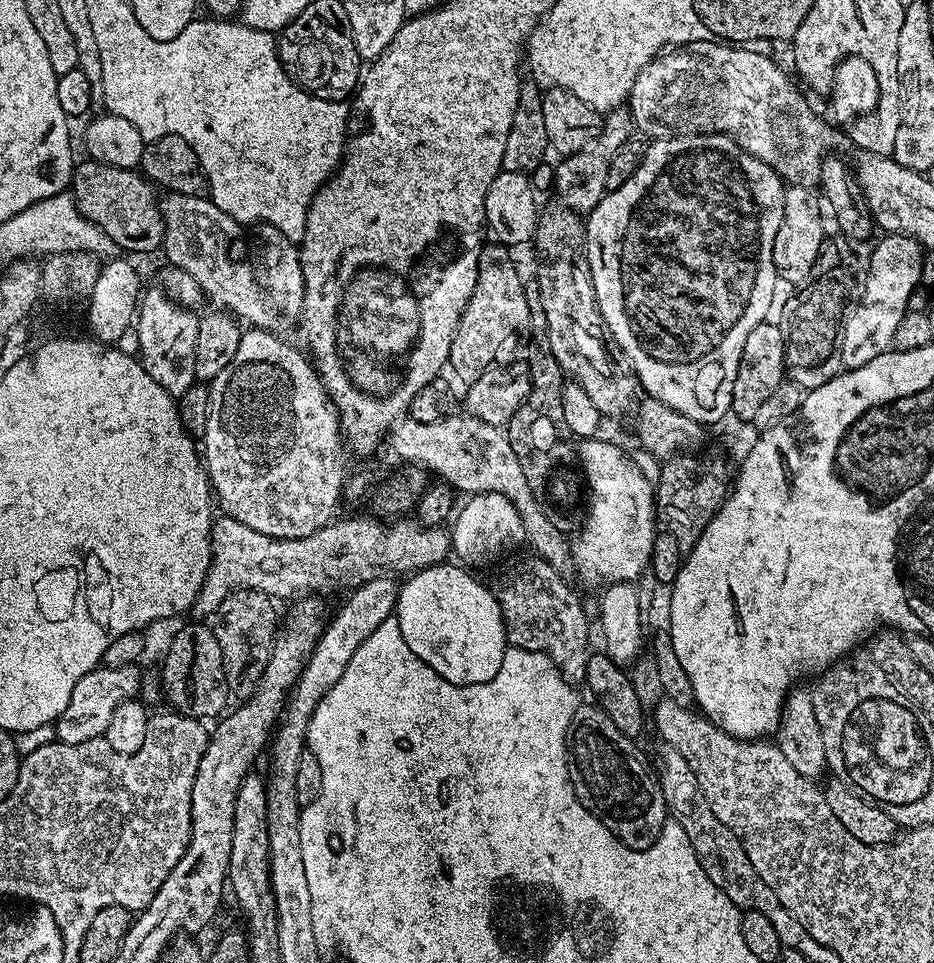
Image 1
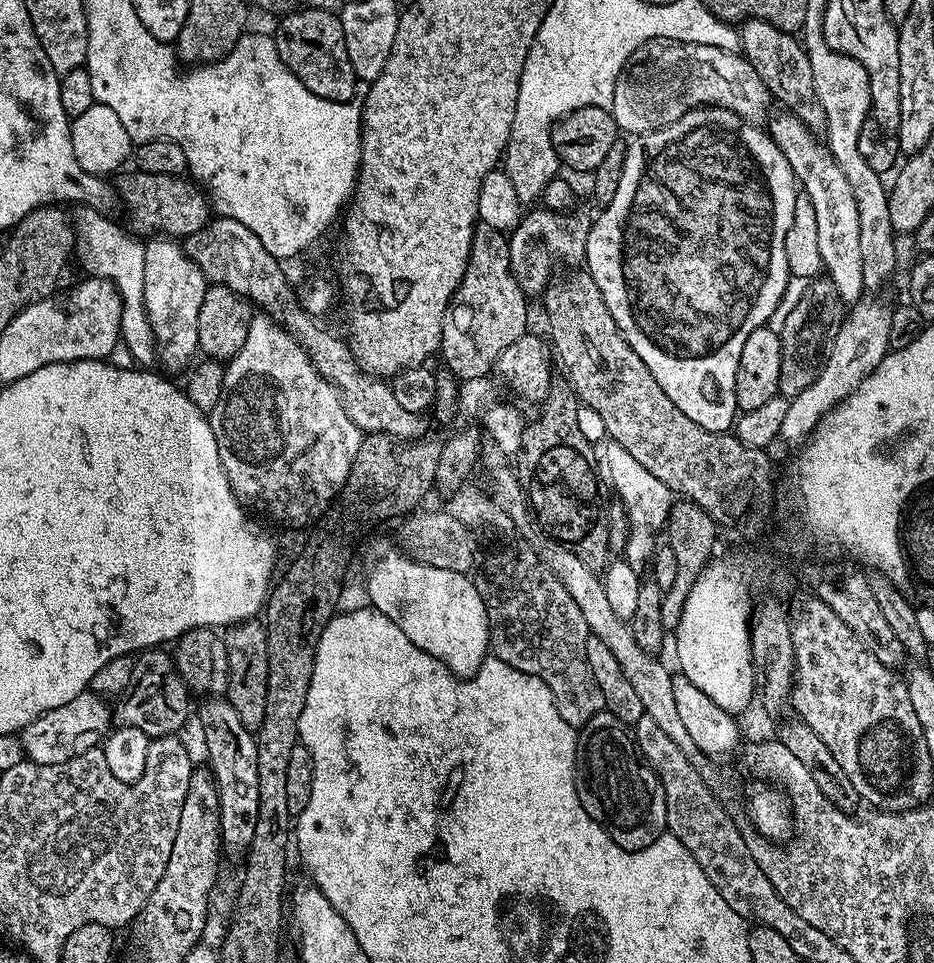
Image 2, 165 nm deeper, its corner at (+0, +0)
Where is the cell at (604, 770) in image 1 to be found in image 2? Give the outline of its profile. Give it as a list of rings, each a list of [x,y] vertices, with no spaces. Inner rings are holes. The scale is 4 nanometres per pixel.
[[[619,722],[607,723],[589,727],[579,741],[576,761],[578,798],[586,814],[607,830],[612,841],[627,852],[637,852],[665,835],[668,827],[666,798],[659,776],[636,745],[635,735]]]

